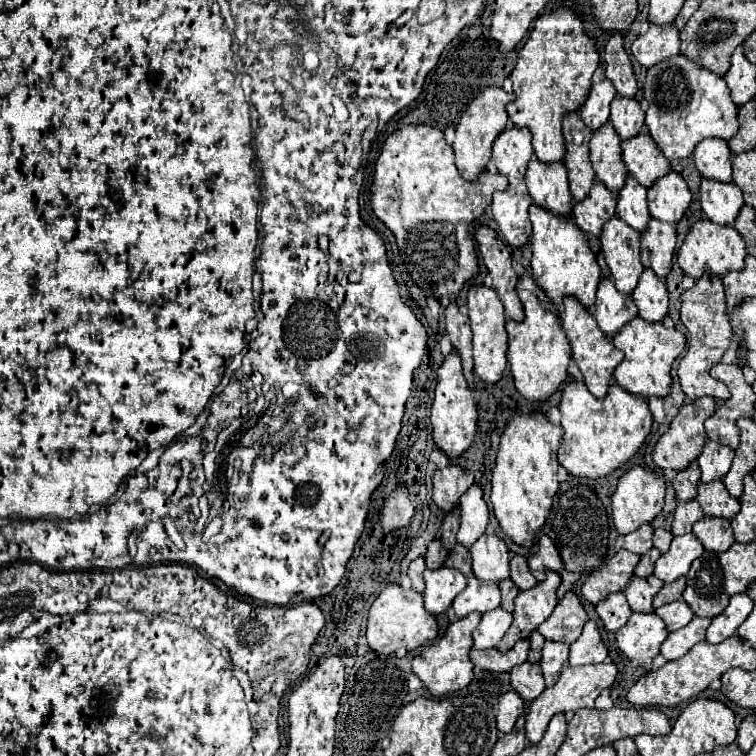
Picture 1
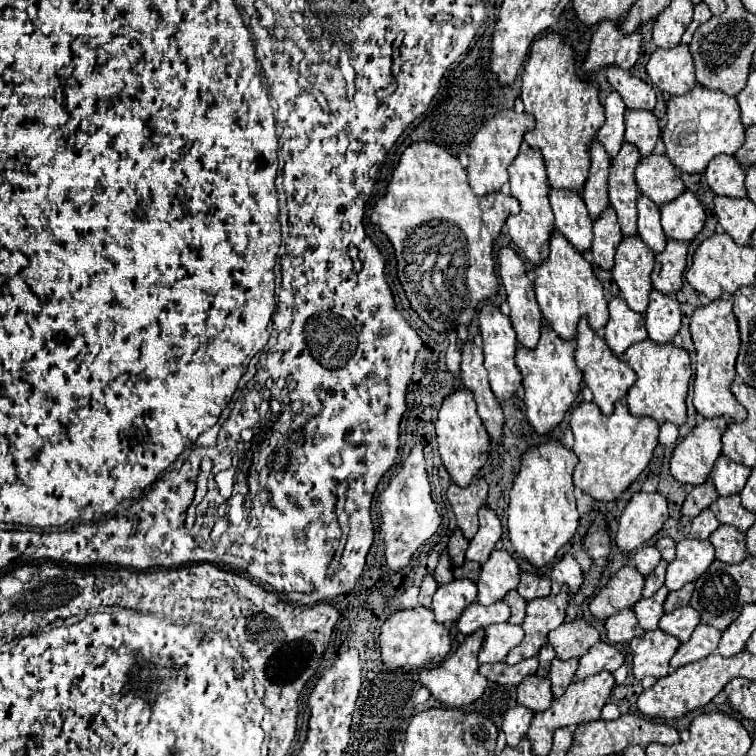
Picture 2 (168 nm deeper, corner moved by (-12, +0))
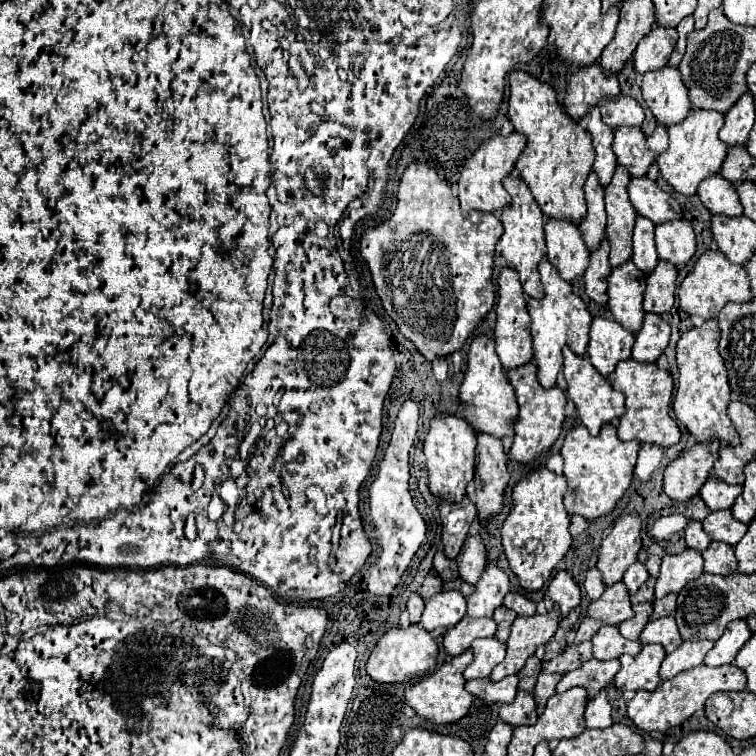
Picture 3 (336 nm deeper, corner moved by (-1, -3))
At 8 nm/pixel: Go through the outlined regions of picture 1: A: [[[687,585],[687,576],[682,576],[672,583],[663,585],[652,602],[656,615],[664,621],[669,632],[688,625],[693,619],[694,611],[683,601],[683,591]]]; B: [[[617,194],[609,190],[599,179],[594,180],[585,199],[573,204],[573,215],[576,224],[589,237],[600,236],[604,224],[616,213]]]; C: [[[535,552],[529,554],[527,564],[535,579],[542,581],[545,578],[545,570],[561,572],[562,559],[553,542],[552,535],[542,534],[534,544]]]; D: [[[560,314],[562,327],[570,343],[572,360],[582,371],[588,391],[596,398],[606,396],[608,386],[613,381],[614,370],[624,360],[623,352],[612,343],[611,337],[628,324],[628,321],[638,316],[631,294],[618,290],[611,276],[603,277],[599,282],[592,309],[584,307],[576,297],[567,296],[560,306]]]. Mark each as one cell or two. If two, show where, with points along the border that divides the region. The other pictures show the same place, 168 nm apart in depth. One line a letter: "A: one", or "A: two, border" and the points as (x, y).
A: two, border (682, 600), (668, 602), (654, 609)
B: one
C: one
D: two, border (592, 309), (591, 311), (597, 326), (610, 338)

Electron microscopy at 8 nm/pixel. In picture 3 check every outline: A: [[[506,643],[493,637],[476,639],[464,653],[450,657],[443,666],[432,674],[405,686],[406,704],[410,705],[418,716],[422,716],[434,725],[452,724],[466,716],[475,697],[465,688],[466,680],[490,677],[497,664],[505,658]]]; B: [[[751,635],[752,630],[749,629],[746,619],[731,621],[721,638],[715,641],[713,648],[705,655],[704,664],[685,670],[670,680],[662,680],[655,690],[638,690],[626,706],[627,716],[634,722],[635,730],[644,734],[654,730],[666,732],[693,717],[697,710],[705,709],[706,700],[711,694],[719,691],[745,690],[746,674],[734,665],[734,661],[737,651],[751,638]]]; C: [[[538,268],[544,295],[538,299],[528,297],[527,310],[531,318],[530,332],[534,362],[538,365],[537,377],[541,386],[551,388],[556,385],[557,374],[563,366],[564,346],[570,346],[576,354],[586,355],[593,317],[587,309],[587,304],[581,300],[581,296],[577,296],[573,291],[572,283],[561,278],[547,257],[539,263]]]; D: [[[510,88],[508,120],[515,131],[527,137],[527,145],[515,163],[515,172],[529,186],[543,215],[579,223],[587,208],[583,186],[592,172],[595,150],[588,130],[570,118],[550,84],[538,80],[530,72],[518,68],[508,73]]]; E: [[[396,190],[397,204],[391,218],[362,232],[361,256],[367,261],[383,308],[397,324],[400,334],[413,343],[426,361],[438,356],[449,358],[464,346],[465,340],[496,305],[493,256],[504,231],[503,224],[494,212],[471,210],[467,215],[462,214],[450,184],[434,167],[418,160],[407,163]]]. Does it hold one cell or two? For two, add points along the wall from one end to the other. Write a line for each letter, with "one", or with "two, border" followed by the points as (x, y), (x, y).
A: two, border (470, 647), (473, 658), (462, 672), (466, 679)
B: two, border (733, 663), (717, 666), (704, 664)
C: one
D: one
E: one

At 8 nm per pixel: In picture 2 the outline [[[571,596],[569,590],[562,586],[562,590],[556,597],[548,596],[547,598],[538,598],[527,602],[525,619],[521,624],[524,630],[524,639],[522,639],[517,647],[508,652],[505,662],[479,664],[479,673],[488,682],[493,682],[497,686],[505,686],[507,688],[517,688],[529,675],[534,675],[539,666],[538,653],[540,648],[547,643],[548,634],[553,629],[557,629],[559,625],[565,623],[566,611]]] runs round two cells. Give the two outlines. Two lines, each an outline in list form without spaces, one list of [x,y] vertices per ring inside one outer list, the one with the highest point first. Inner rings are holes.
[[[562,586],[562,590],[556,597],[548,596],[527,602],[525,619],[521,624],[524,630],[524,639],[517,647],[508,652],[505,659],[508,665],[538,656],[540,648],[547,643],[550,631],[565,623],[571,596],[569,590]]]
[[[534,656],[514,665],[508,665],[506,662],[479,664],[479,673],[497,686],[517,688],[529,675],[536,673],[538,666],[539,661],[537,656]]]

